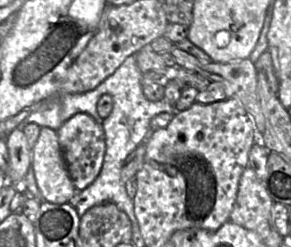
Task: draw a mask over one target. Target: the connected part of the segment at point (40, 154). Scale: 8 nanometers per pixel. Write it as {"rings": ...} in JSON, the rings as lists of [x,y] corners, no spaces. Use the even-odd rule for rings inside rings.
{"rings":[[[41,127],[31,153],[31,168],[44,201],[68,203],[75,193],[75,187],[69,176],[56,130]]]}

